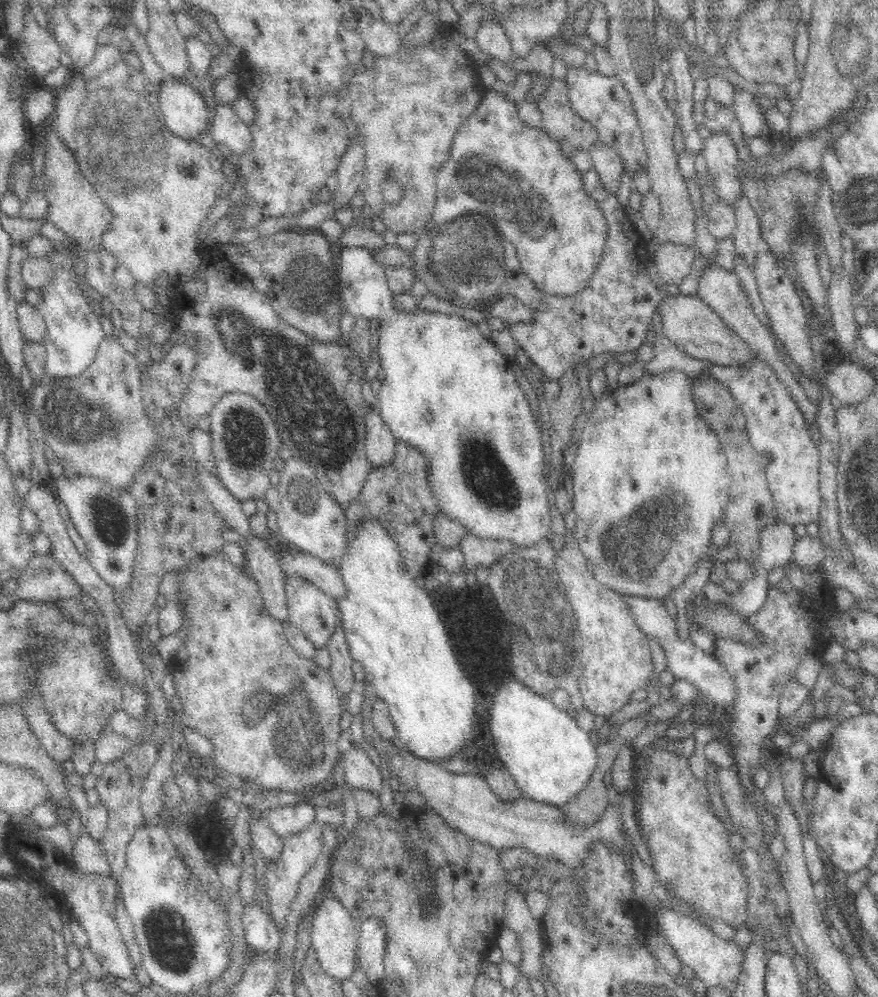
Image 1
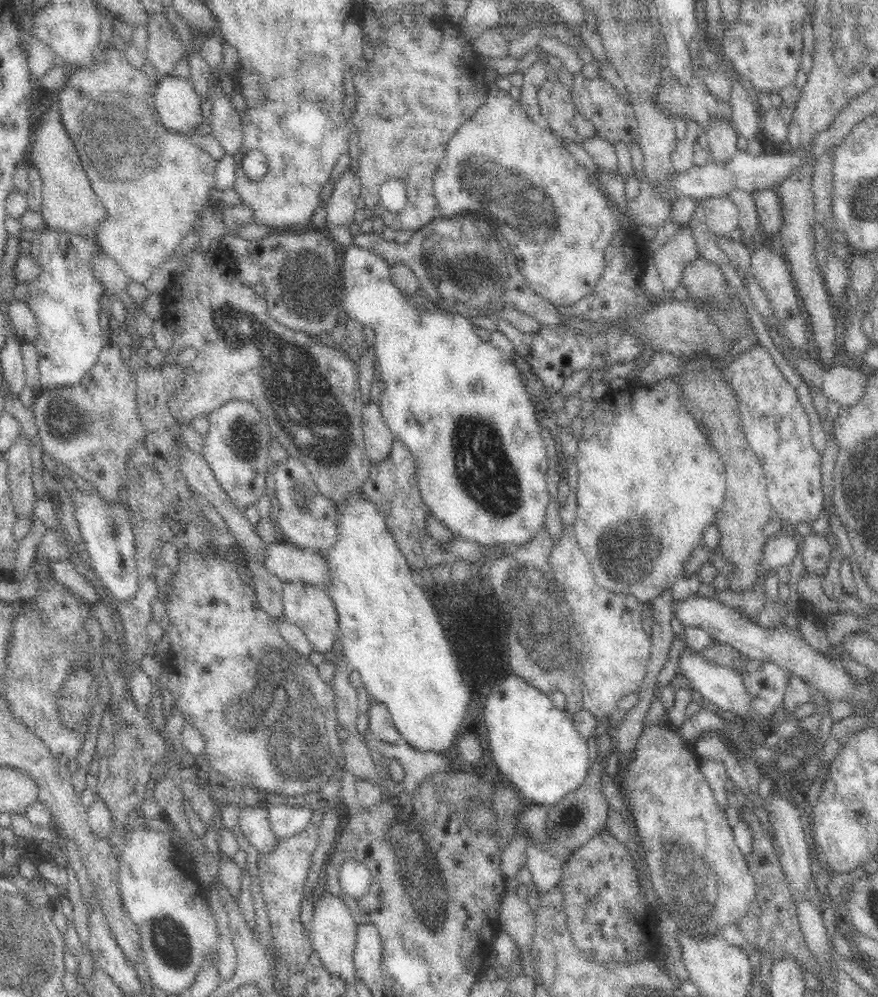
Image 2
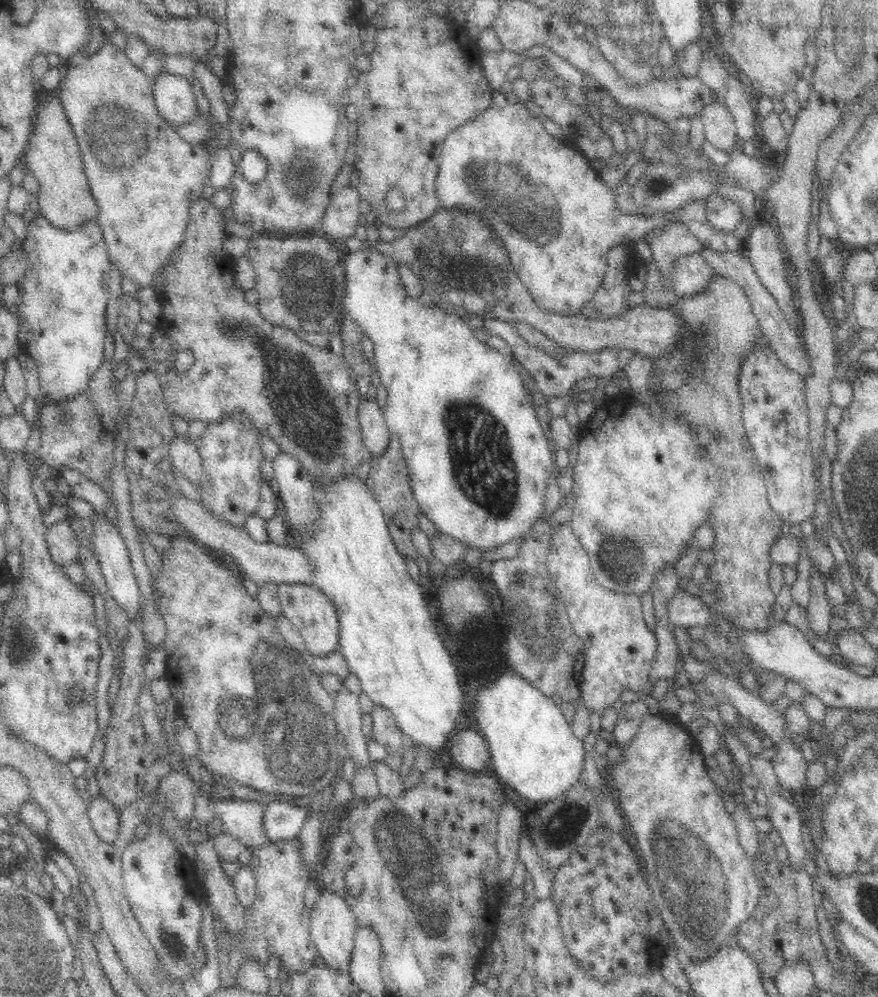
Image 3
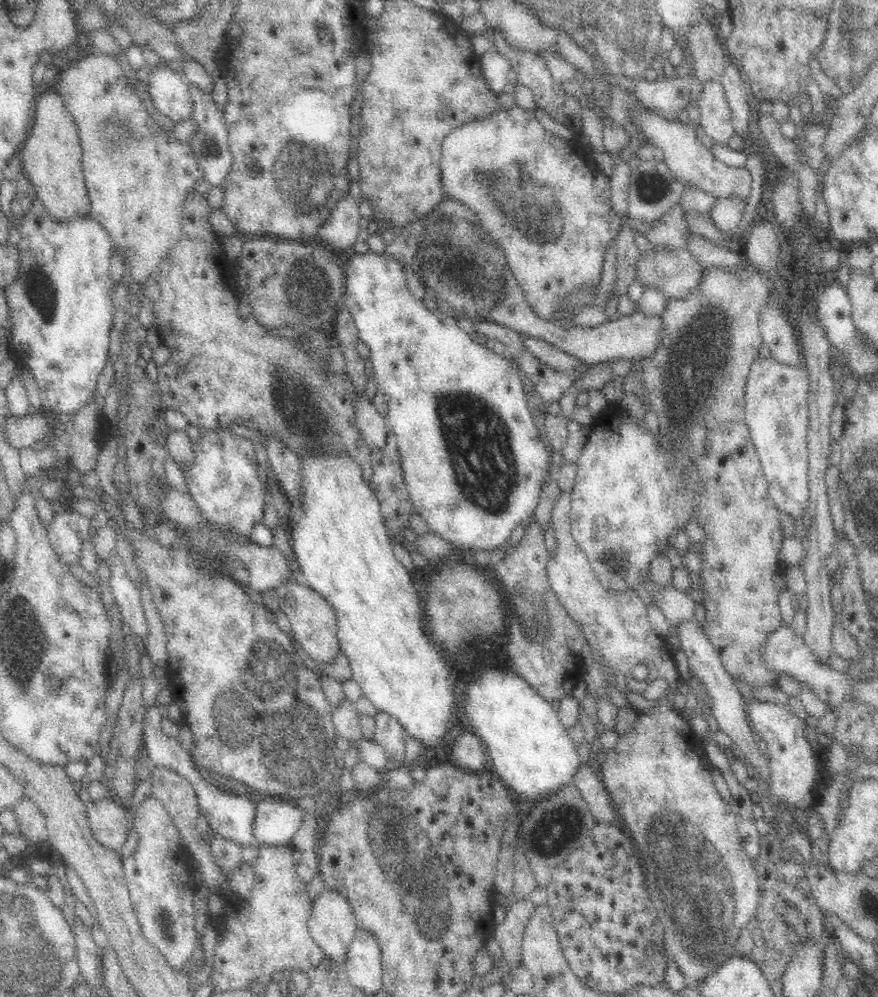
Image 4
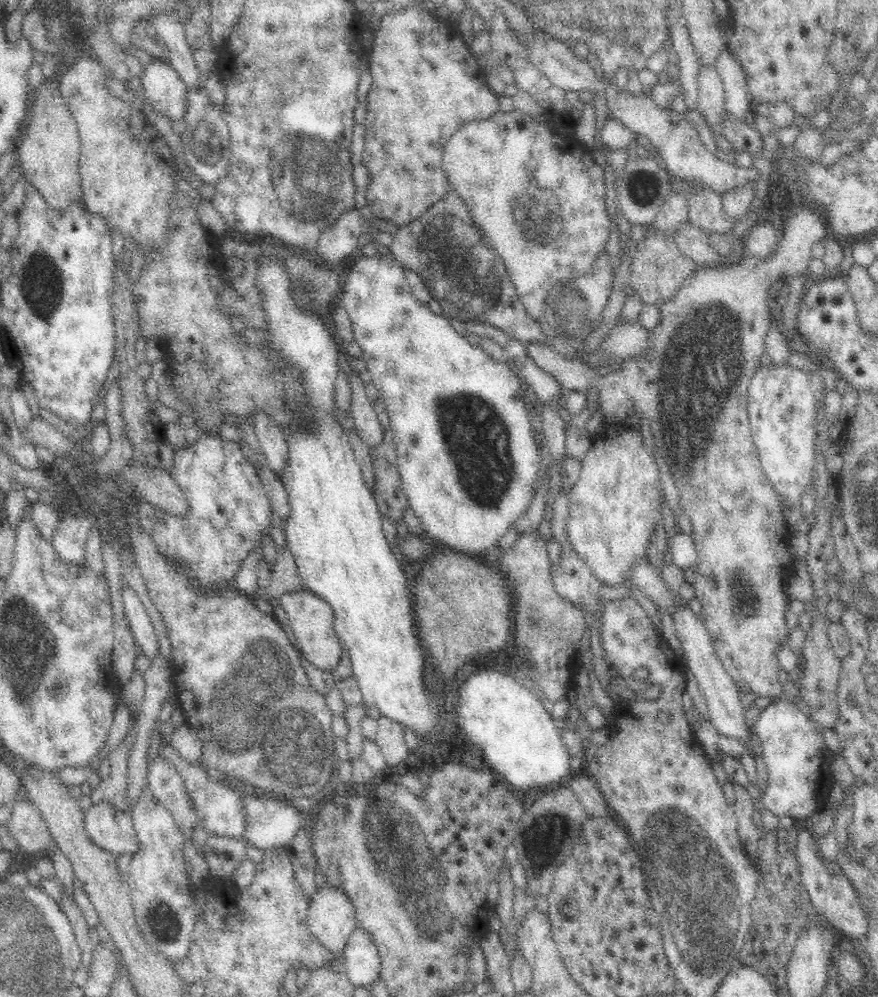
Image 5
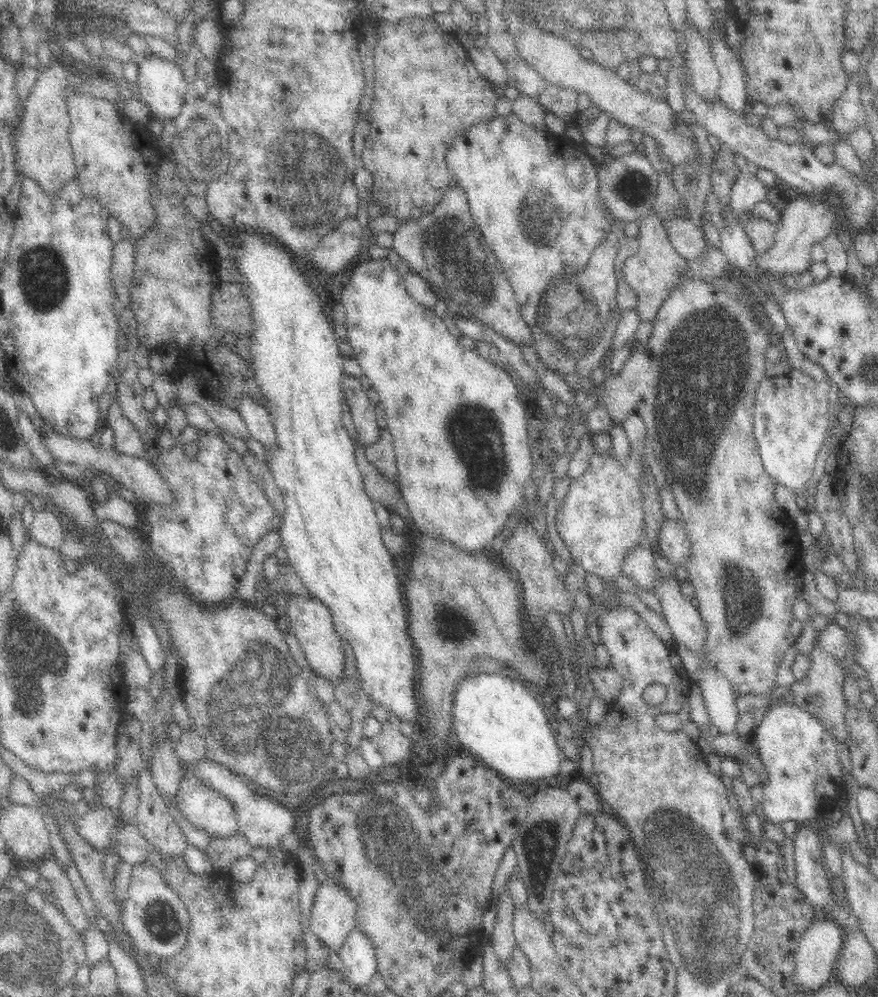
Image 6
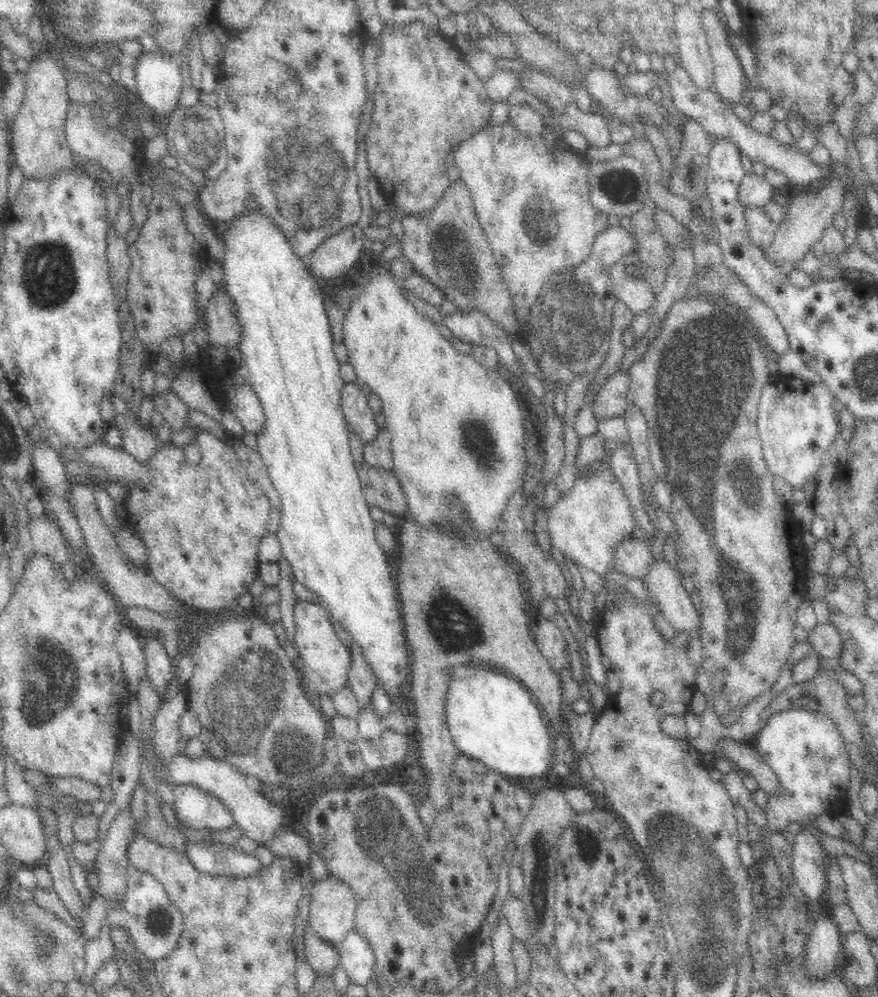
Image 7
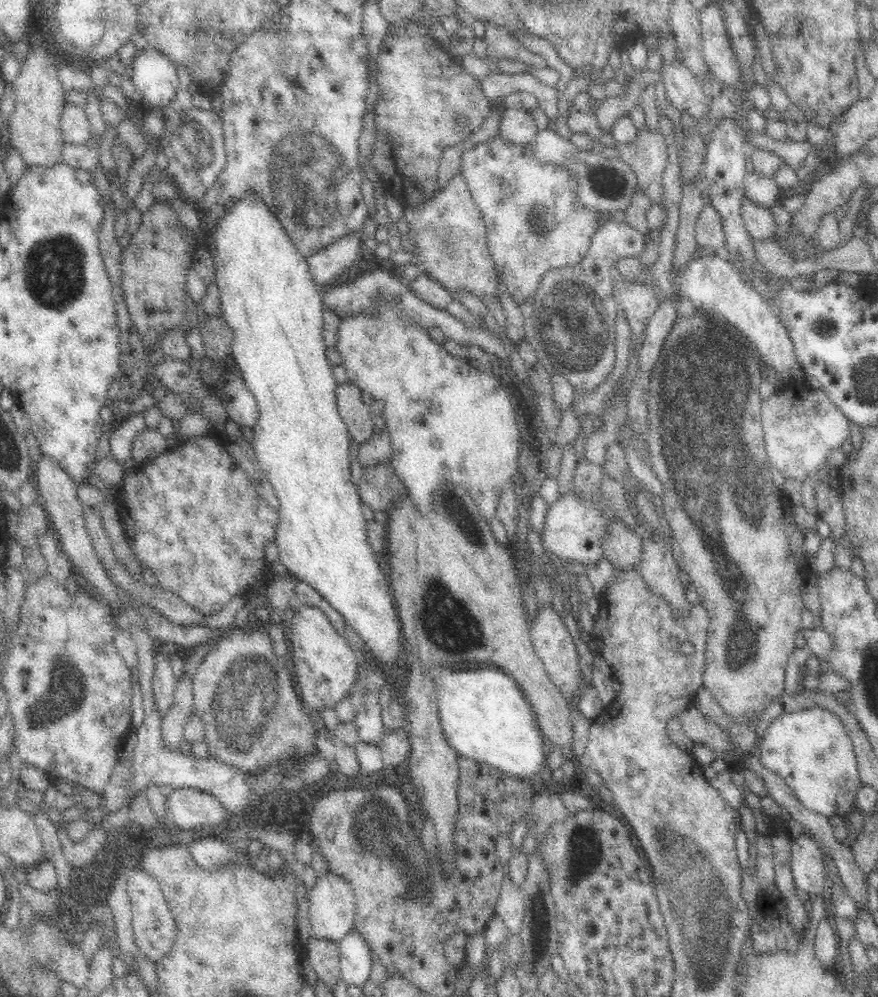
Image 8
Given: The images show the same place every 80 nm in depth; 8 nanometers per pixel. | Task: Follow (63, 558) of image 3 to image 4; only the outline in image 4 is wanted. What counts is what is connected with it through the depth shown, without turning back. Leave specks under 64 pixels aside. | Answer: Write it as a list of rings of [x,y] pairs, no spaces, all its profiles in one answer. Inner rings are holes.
[[[57,511],[47,536],[63,565],[77,566],[82,560],[84,542],[91,537],[91,519],[78,512]]]

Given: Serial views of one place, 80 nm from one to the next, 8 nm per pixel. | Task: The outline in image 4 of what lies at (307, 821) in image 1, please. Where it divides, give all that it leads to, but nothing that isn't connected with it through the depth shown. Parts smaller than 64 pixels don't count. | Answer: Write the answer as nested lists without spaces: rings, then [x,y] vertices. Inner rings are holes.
[[[258,800],[254,803],[252,835],[255,846],[289,845],[291,838],[298,832],[308,808],[296,802],[288,804],[288,800],[285,802]]]

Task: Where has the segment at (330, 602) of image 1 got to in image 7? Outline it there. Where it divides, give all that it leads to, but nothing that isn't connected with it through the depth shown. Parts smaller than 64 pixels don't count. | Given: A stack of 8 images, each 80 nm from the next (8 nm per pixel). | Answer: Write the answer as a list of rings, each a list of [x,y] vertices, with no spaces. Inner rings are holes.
[[[318,601],[315,603],[308,602],[299,602],[294,607],[294,642],[293,646],[295,650],[298,651],[299,660],[296,663],[298,670],[302,676],[302,686],[304,692],[306,692],[306,697],[313,700],[310,695],[314,694],[317,696],[317,699],[321,697],[334,697],[340,690],[347,686],[348,678],[350,676],[350,670],[352,670],[352,654],[350,648],[348,648],[344,643],[342,643],[343,635],[337,631],[332,624],[330,623],[330,616],[326,609],[318,604]]]

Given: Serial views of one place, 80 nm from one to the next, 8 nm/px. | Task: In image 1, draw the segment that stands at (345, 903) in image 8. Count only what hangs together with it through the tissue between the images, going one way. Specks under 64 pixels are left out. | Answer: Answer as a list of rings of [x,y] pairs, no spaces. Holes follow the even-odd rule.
[[[327,894],[317,908],[310,910],[311,947],[316,951],[324,972],[336,980],[350,980],[355,969],[355,955],[359,935],[358,923],[339,898]]]

